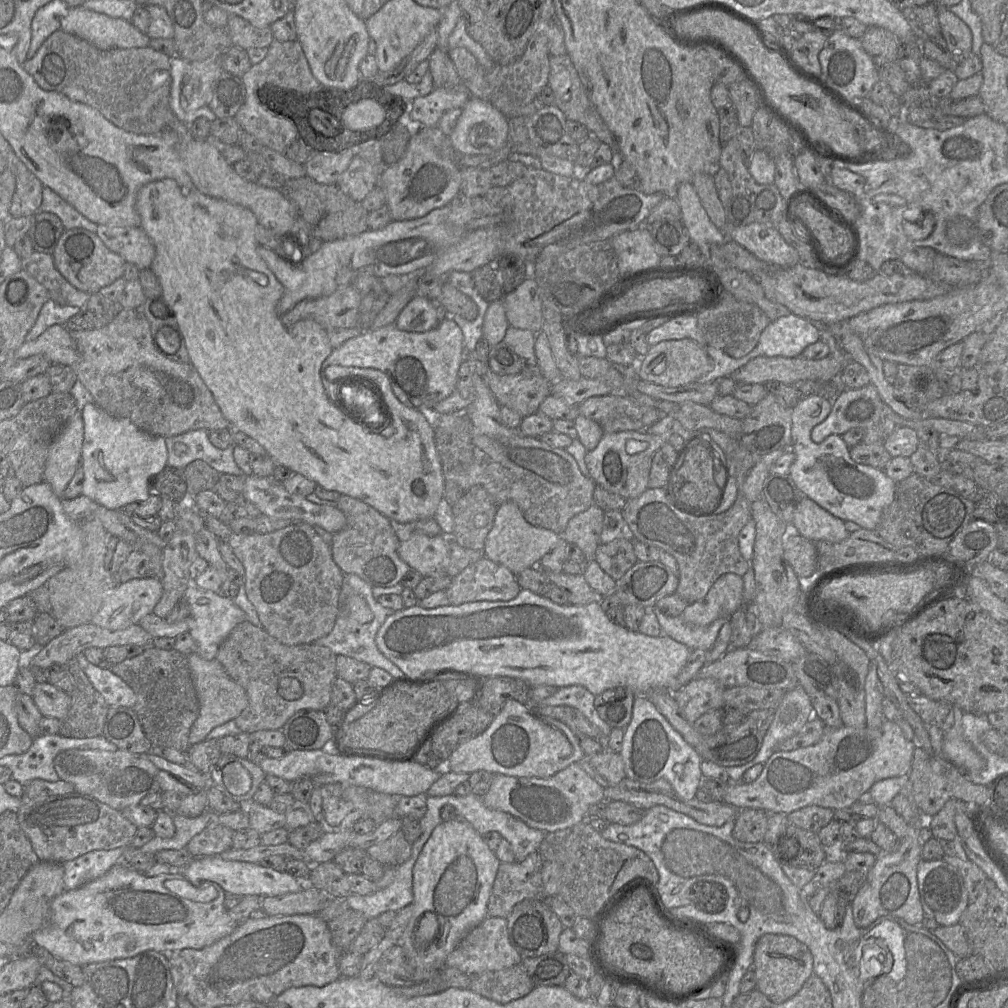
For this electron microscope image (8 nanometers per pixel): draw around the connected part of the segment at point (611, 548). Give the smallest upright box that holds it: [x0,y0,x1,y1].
[594,538,638,581]

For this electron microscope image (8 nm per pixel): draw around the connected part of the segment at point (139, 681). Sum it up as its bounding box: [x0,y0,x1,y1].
[111,646,200,753]

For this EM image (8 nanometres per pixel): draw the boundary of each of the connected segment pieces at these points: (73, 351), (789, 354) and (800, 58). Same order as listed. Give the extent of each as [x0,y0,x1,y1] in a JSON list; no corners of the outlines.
[[15,325,79,366],[756,313,819,358],[791,31,828,78]]

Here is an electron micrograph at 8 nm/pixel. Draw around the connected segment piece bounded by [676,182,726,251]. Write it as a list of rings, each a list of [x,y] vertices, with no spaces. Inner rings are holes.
[[[692,183],[679,185],[676,201],[681,210],[681,221],[690,242],[706,251],[710,246],[720,246],[726,241],[726,235],[709,219]]]

